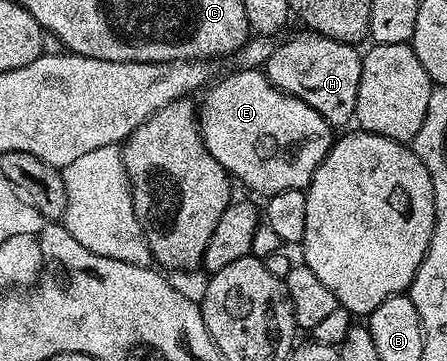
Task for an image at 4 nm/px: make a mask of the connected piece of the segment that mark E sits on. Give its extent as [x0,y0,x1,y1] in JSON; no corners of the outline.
[199,70,334,196]

